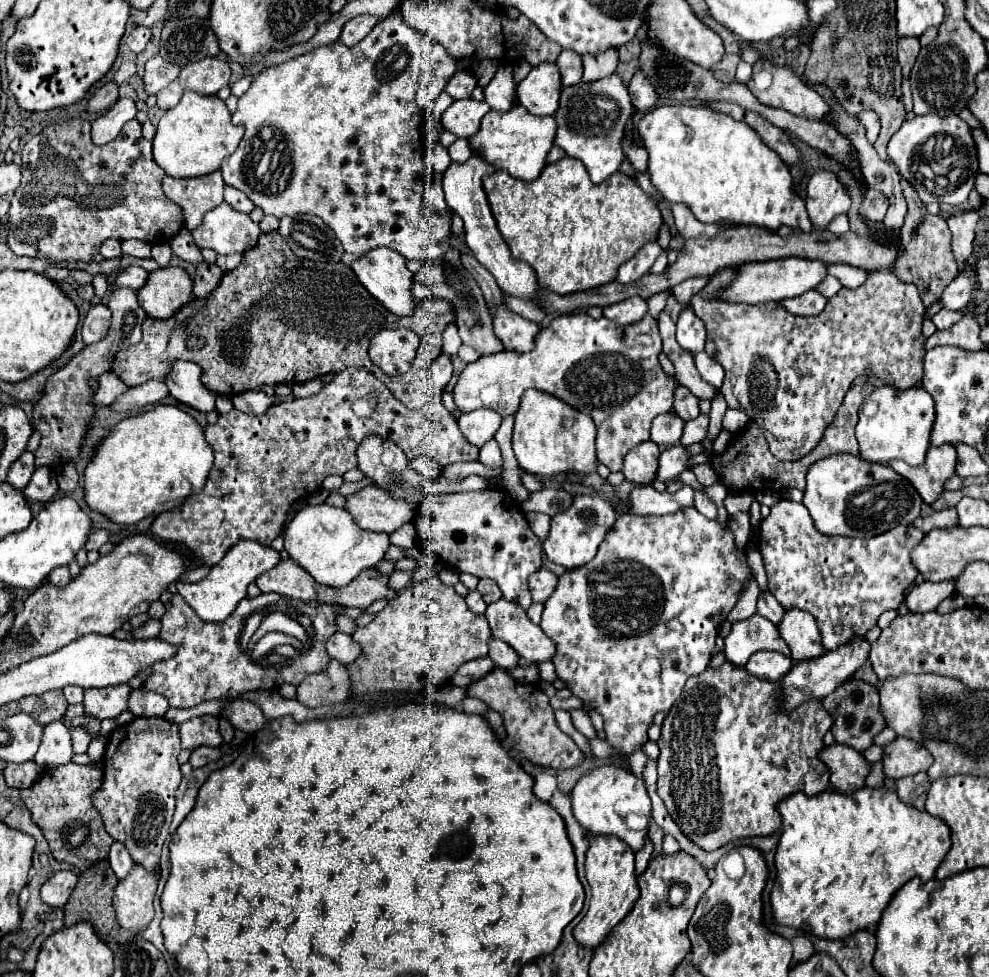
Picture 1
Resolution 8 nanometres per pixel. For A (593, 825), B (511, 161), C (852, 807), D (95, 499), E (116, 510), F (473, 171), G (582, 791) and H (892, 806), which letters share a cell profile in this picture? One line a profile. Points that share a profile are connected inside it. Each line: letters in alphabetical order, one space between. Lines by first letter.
A G
B
C H
D E
F

